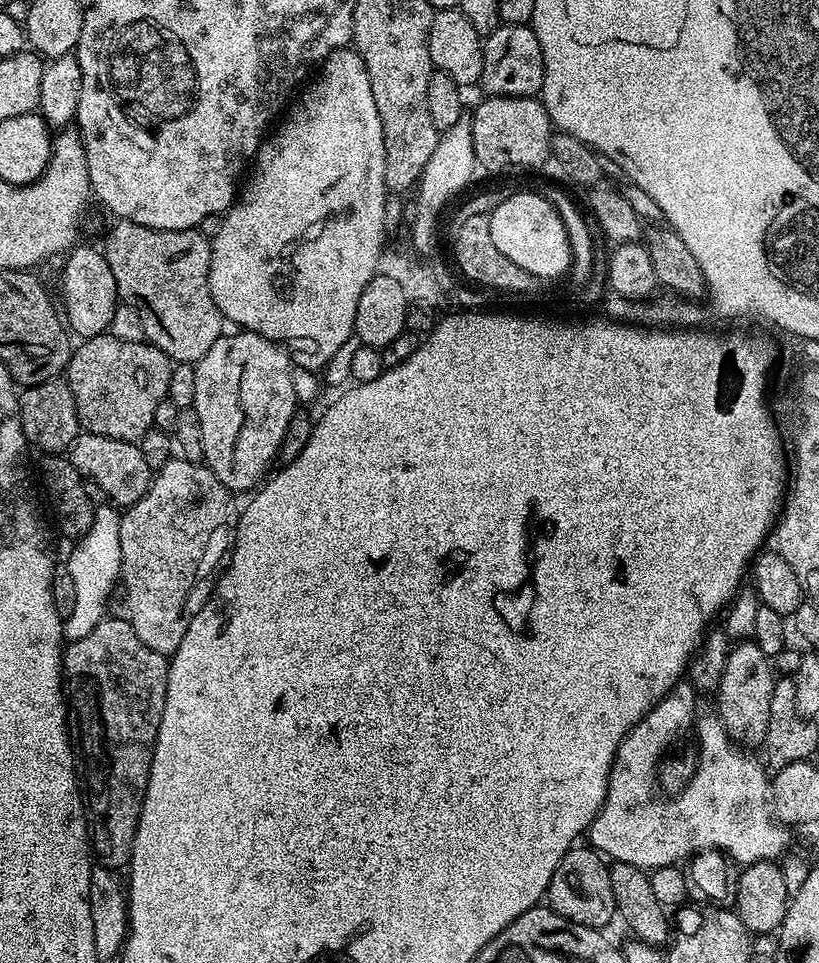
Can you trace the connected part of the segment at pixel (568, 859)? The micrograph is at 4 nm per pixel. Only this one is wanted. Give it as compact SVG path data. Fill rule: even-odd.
M588 846L580 847L570 848L555 868L554 877L548 884L546 900L549 907L573 924L602 930L616 914L613 888L610 886L609 867L595 849Z

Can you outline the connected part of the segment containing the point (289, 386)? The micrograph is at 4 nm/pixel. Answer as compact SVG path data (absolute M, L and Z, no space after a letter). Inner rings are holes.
M243 330L225 334L206 350L194 367L194 402L192 407L198 414L200 437L204 451L203 463L233 493L241 494L249 488L255 489L269 475L268 467L279 457L280 447L292 416L298 410L298 401L294 394L291 370L292 357L274 340L259 336L256 332Z

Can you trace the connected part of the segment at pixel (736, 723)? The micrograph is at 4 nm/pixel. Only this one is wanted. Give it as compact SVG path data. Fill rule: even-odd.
M740 642L736 645L729 651L720 685L714 692L715 711L731 740L741 746L760 746L763 745L766 730L770 726L770 698L776 685L774 669L770 658L762 654L755 642Z

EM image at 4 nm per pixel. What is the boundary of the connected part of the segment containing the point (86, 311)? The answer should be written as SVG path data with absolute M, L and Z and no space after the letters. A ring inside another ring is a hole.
M73 247L63 257L65 260L64 269L60 272L59 299L62 301L62 316L67 327L75 335L77 332L81 341L86 341L95 336L103 336L109 331L120 295L114 282L114 273L110 271L110 262L106 262L103 251L99 247L80 247Z

